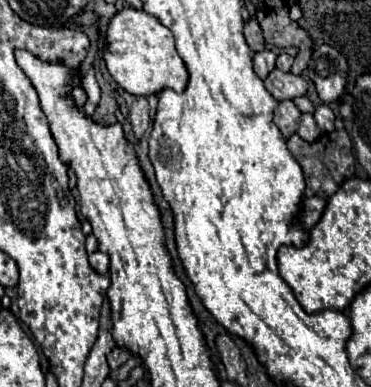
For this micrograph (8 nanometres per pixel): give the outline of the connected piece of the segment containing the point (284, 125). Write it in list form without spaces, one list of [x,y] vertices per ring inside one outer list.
[[[283,100],[283,102],[279,102],[279,106],[275,110],[273,122],[279,126],[279,130],[283,132],[283,136],[289,138],[291,134],[295,134],[299,118],[301,118],[301,112],[295,106],[295,102],[293,100]]]

